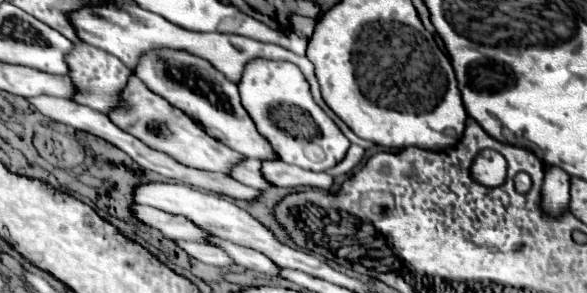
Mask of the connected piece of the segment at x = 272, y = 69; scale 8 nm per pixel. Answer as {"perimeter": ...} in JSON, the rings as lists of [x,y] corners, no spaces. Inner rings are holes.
{"perimeter":[[[254,59],[246,65],[238,89],[244,109],[254,119],[258,131],[272,143],[282,161],[308,171],[328,171],[344,159],[350,141],[312,101],[310,87],[296,65],[284,61]]]}

